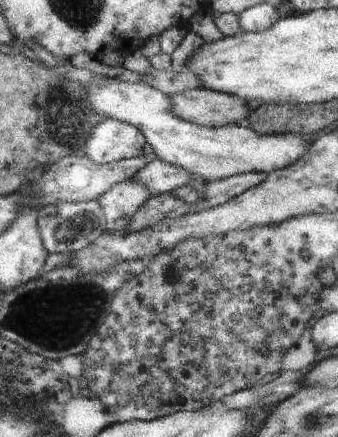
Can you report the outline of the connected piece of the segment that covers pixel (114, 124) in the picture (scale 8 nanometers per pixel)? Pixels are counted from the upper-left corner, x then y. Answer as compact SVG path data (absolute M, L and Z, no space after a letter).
M105 118L86 142L83 151L95 163L110 164L141 156L146 136L138 127L115 118Z

